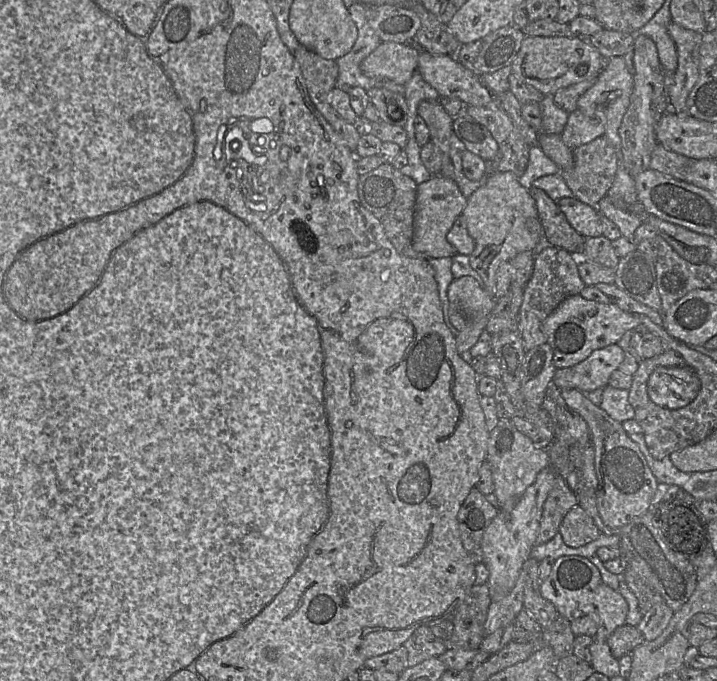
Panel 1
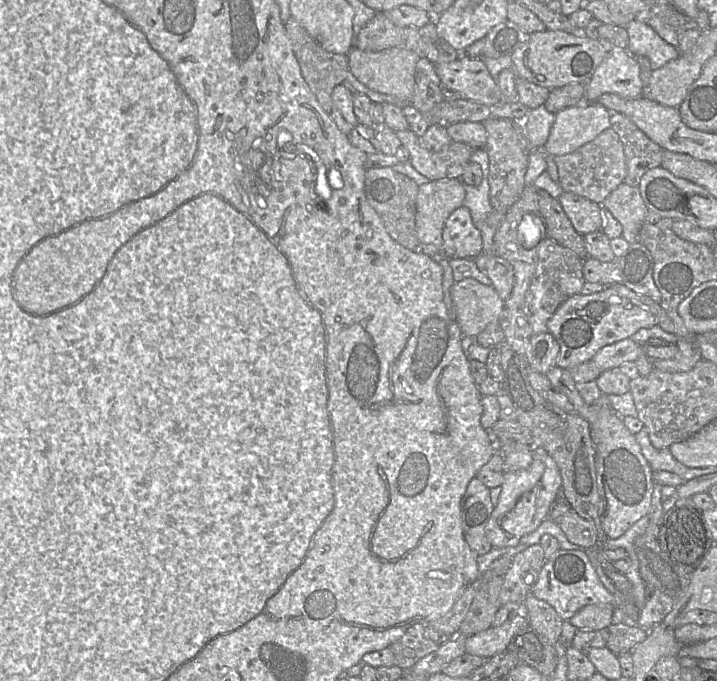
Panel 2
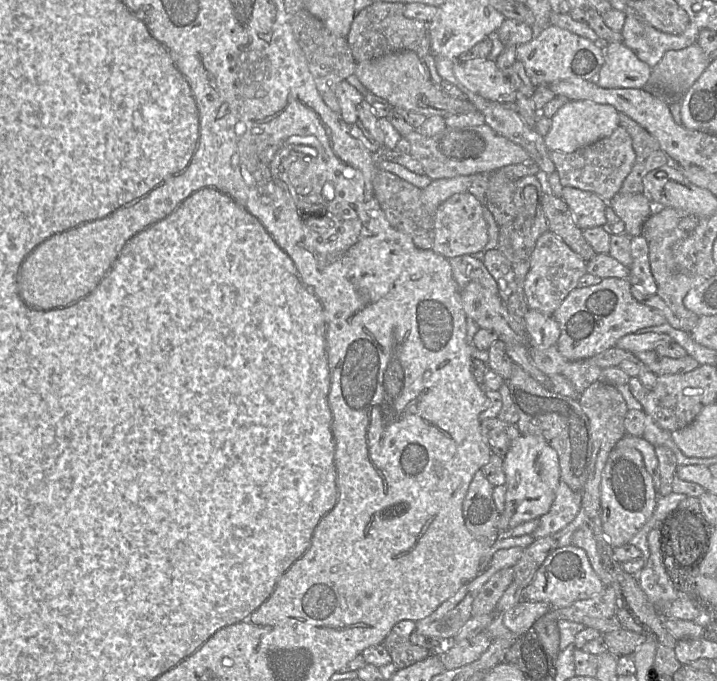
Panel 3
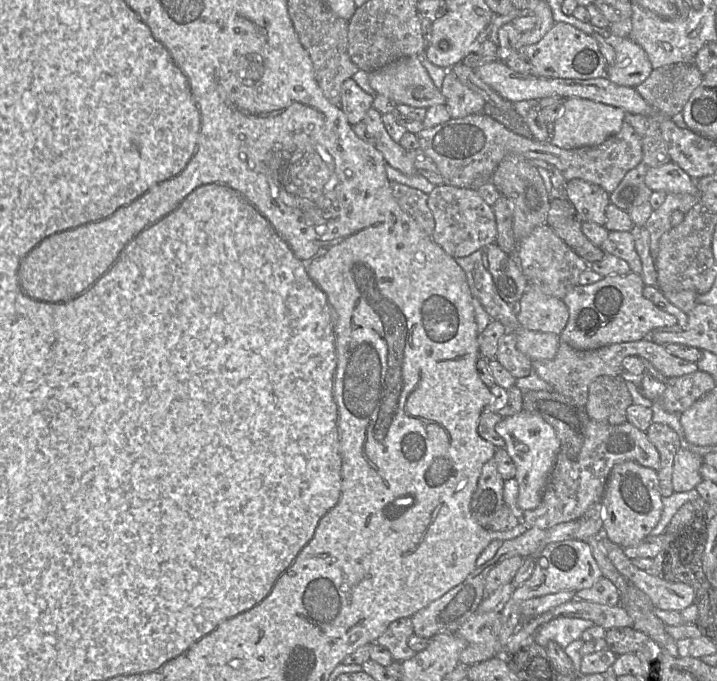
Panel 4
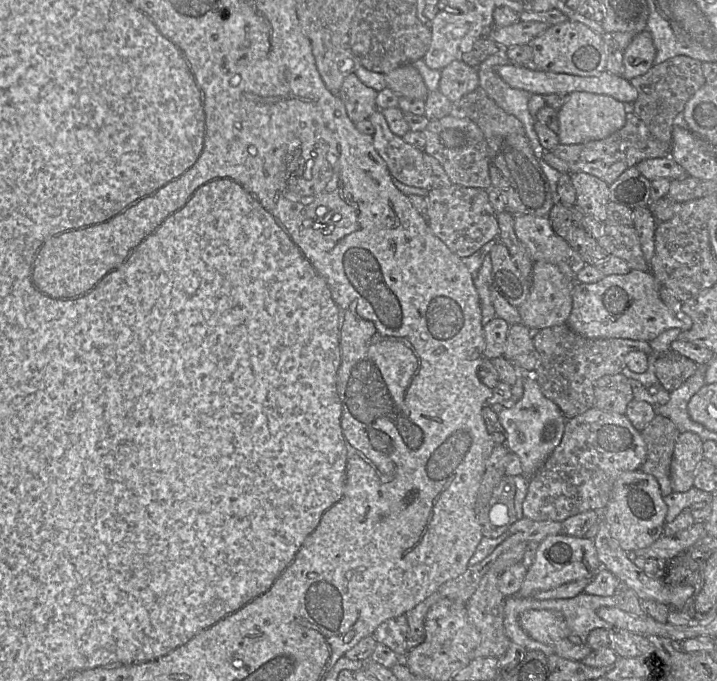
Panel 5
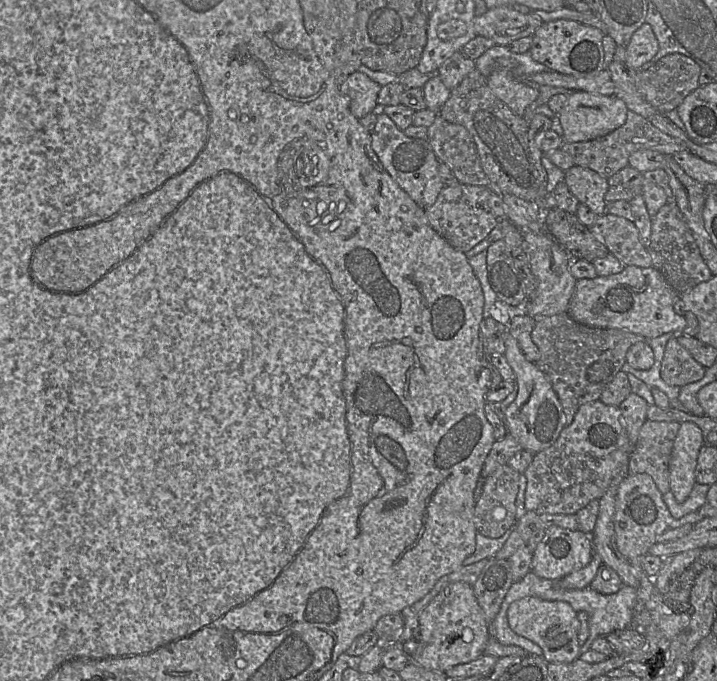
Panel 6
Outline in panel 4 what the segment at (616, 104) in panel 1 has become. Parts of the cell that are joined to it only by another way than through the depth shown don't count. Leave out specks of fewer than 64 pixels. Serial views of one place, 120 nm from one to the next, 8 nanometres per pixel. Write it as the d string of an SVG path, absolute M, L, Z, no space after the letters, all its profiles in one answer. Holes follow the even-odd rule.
M614 38L611 45L615 50L615 61L607 67L605 76L618 85L635 88L653 70L646 52L629 38Z

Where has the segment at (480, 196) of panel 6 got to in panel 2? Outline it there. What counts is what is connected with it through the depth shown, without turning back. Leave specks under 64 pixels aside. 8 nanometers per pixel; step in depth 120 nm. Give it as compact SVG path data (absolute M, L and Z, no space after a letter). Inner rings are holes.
M464 205L455 209L445 221L442 239L442 254L447 258L477 257L482 253L481 232Z

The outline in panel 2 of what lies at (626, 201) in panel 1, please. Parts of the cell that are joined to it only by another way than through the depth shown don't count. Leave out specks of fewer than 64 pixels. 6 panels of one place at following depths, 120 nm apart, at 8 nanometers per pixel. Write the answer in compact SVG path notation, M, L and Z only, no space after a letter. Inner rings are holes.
M623 182L609 194L602 206L621 223L622 237L628 243L639 242L639 233L649 212L639 186L633 187Z

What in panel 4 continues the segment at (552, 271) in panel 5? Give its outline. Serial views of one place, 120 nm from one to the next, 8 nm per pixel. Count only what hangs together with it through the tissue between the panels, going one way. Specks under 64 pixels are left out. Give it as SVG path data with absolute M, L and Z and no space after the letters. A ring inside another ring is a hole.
M528 282L528 288L517 305L517 319L524 329L560 335L569 311L562 299L548 296Z

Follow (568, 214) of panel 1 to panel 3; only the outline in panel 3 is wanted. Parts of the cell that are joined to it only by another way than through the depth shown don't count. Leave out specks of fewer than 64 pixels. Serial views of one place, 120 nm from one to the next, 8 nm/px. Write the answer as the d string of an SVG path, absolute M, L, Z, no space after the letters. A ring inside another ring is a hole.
M565 186L561 197L572 211L577 226L582 230L602 227L606 223L605 209L608 202L597 194Z

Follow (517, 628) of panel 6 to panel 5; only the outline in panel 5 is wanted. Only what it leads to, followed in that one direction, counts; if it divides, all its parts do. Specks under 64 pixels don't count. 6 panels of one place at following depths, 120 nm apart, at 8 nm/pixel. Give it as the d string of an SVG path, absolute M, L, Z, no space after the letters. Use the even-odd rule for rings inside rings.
M529 609L520 615L519 624L527 636L552 647L562 658L582 661L592 651L588 644L574 644L569 640L570 630L558 612Z

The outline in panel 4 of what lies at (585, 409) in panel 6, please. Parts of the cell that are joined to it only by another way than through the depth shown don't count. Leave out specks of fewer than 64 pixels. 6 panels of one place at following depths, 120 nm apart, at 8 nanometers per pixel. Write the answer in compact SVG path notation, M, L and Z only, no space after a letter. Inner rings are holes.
M590 419L583 447L576 460L570 460L561 451L544 488L539 506L523 512L527 530L533 527L543 530L573 520L578 520L596 502L602 501L612 468L625 461L634 461L656 472L660 468L660 456L645 432L628 421L610 425Z

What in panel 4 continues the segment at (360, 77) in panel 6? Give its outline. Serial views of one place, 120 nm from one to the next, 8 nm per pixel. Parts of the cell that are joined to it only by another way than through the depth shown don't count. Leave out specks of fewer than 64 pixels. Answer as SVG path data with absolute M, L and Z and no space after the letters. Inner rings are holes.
M353 78L345 80L342 84L340 108L350 125L355 125L364 119L372 107L373 100L373 95L362 90Z

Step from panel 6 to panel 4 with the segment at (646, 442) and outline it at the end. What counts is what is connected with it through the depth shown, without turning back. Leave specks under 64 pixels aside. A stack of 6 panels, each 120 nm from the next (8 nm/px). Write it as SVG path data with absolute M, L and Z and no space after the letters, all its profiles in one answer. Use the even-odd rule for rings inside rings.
M652 423L646 435L660 456L660 468L657 475L661 496L662 498L670 497L674 493L672 487L674 457L681 448L678 435L671 427L662 423Z

